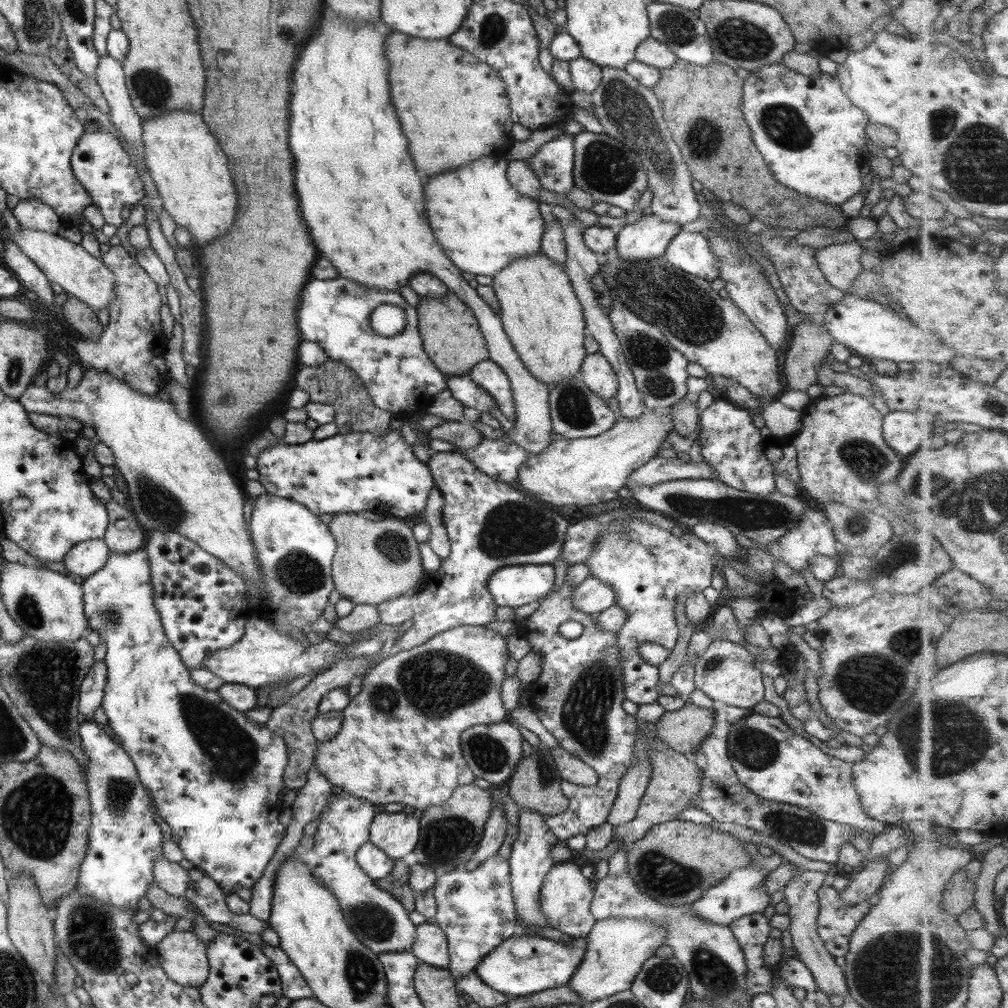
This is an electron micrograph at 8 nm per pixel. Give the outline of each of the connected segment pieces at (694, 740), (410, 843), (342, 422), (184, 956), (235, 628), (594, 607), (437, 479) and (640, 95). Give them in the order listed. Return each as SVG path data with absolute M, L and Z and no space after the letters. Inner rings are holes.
M689 703L676 711L665 711L653 724L657 740L677 754L690 756L713 727L713 708L697 708Z
M401 811L375 814L368 828L368 841L394 861L409 858L417 840L419 821Z
M328 358L317 366L298 366L297 372L294 374L294 380L297 389L307 392L310 402L322 403L333 408L337 435L369 432L375 436L384 436L391 432L390 421L393 415L376 408L372 404L371 398L360 378L344 364Z
M192 932L166 935L155 947L159 965L179 986L199 988L208 976L206 946Z
M151 532L145 540L153 606L159 612L165 638L177 650L185 668L202 669L203 658L235 644L251 614L243 579L227 564L207 554L177 532Z
M588 575L571 590L571 605L589 616L594 616L615 605L615 591L599 579Z
M431 452L426 466L429 468L433 484L443 497L441 516L449 541L449 554L440 562L439 568L426 577L425 585L416 594L405 594L377 603L380 626L401 624L411 620L413 625L397 637L393 652L409 650L423 644L431 636L457 626L482 627L495 620L497 605L487 590L487 578L503 566L525 564L553 564L561 552L566 538L567 520L557 509L545 505L541 500L525 494L515 485L493 479L482 474L469 460L458 452Z
M603 66L600 70L602 77L599 85L588 94L593 114L601 124L603 133L639 157L647 175L646 189L652 192L646 212L659 217L661 221L675 222L679 226L697 220L701 216L701 208L695 199L688 166L681 160L680 150L669 136L664 114L655 95L624 69Z

